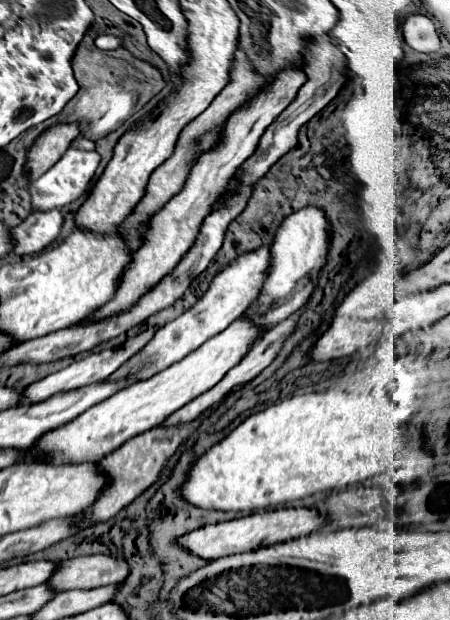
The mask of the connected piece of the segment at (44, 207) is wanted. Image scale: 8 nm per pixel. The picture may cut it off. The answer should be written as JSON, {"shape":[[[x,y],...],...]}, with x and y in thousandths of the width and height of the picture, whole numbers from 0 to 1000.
{"shape":[[[156,239],[116,274],[107,274],[93,287],[84,287],[80,294],[71,294],[62,300],[67,316],[71,316],[71,339],[84,339],[84,342],[107,342],[107,339],[124,339],[124,335],[133,339],[138,332],[173,323],[196,306],[196,297],[209,284],[218,265],[222,265],[222,248],[196,248],[196,242]]]}

